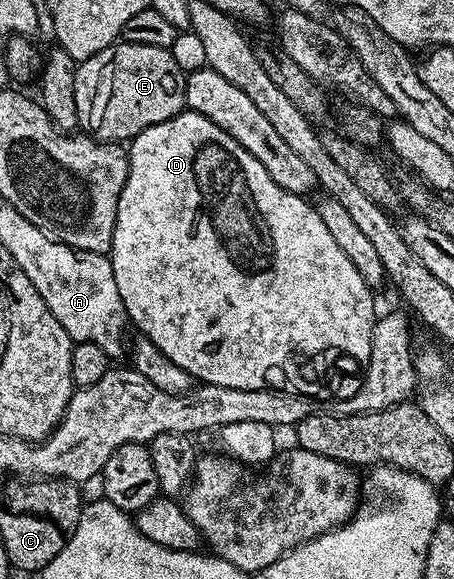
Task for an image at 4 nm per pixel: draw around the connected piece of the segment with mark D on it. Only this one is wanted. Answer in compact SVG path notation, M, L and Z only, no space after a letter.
M186 109L173 119L168 119L159 125L151 125L147 129L143 129L143 133L139 133L128 144L127 158L129 161L129 172L127 173L127 179L121 190L119 205L117 206L111 258L113 260L113 272L115 273L115 285L119 285L119 297L121 298L121 304L125 307L128 322L132 326L134 323L139 329L137 331L142 336L149 338L164 353L166 358L174 362L175 365L179 365L179 369L185 370L194 380L200 381L202 384L210 383L216 387L243 389L244 391L264 391L266 389L289 391L292 388L294 392L316 397L318 400L327 398L332 400L350 399L361 387L363 372L371 357L371 341L373 340L373 324L375 322L375 314L373 315L374 292L365 284L363 277L359 277L359 269L355 269L351 257L347 257L347 253L343 253L343 249L339 249L339 245L335 242L335 237L331 237L331 229L327 229L327 225L323 225L323 220L319 218L316 206L312 202L308 203L308 198L292 195L290 191L285 191L281 188L267 173L267 169L263 169L263 165L259 165L259 161L255 157L251 157L251 153L247 153L247 149L243 149L243 145L235 142L233 136L226 133L223 129L219 129L219 125L215 125L206 115L198 115L196 111Z

